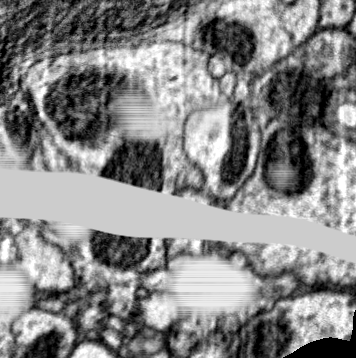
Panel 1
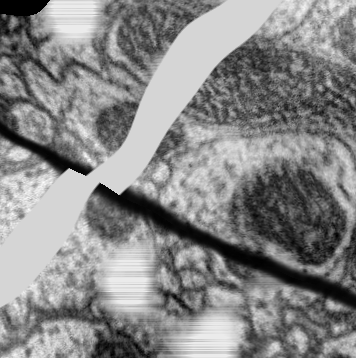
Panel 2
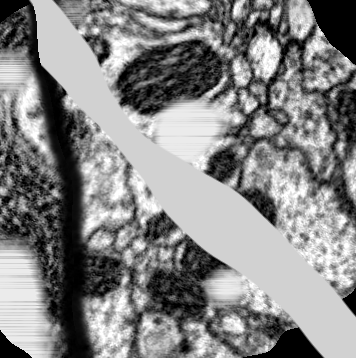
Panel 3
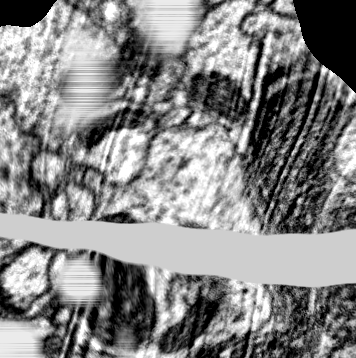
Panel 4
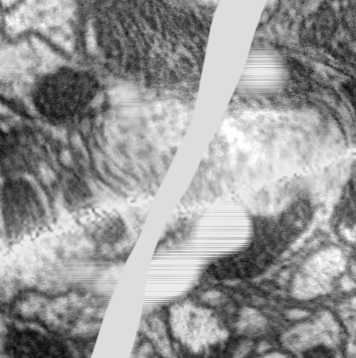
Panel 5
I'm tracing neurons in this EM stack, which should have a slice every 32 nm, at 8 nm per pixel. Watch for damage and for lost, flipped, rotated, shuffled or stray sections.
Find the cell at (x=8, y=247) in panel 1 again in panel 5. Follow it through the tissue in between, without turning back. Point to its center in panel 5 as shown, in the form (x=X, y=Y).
(x=346, y=284)

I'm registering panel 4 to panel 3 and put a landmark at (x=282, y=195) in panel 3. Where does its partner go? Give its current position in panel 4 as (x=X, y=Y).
(x=46, y=97)

